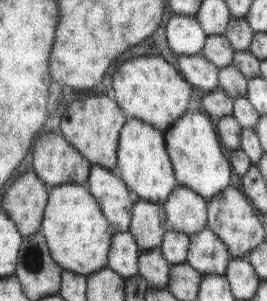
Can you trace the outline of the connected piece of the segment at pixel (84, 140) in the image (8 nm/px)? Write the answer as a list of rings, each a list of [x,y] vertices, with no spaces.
[[[105,94],[98,97],[89,97],[88,99],[82,97],[80,101],[69,99],[69,107],[62,119],[62,131],[67,139],[80,148],[82,153],[95,164],[118,169],[122,135],[130,119],[130,115],[119,101]]]

